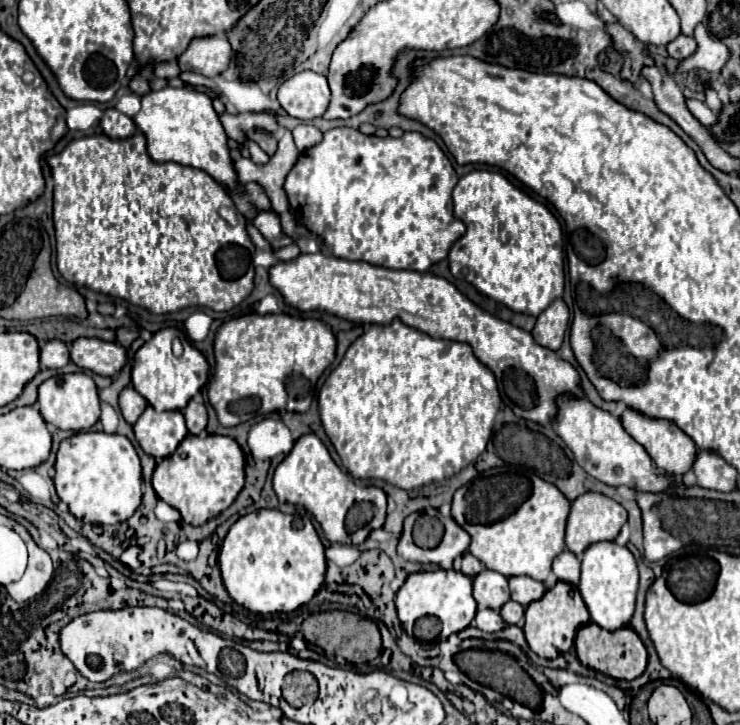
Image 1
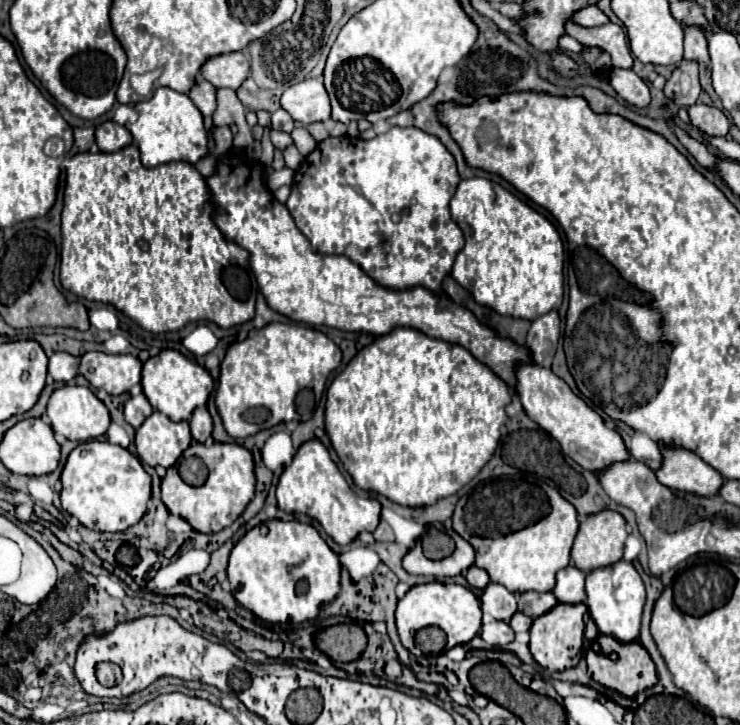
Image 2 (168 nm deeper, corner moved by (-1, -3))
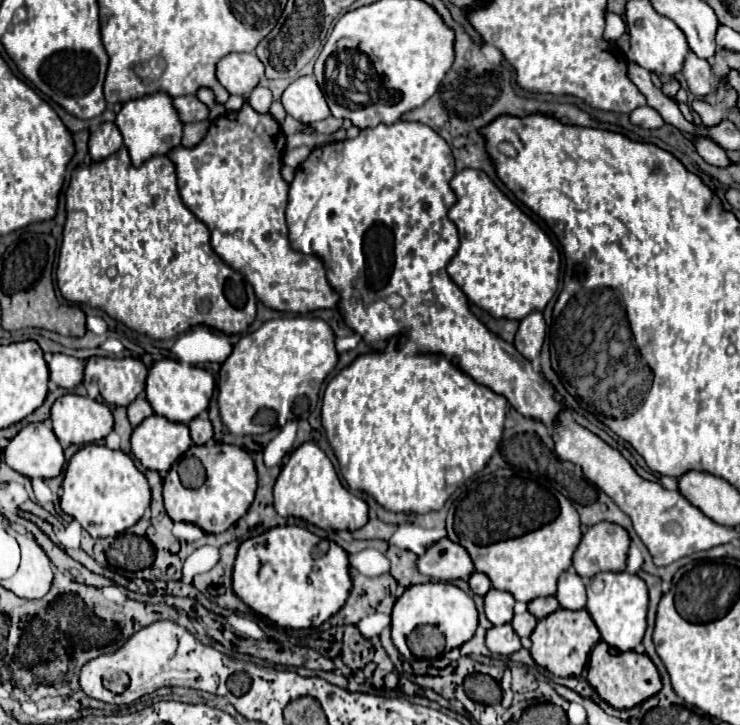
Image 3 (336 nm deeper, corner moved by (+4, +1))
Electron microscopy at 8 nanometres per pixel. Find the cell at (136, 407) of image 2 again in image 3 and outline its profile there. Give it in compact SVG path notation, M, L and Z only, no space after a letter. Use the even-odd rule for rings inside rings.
M137 396L129 406L127 406L127 416L129 416L129 422L131 426L139 426L147 416L153 414L153 408L151 404L145 400L145 396Z

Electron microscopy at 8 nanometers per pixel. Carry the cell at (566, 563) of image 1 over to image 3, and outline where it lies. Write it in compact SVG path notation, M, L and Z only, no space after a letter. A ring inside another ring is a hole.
M573 568L565 570L559 576L555 598L559 600L561 608L567 608L567 610L581 610L581 608L585 608L585 604L587 604L585 584L583 584L583 578L577 576L577 572L573 572Z

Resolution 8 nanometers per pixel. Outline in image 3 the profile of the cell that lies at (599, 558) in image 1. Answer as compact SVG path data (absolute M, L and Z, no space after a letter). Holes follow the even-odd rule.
M599 572L587 582L587 612L591 614L601 638L617 650L633 650L641 644L647 626L647 586L629 572Z

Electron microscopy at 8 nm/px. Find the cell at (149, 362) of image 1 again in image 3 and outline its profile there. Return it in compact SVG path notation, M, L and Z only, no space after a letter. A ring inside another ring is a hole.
M171 358L155 360L149 368L145 382L145 394L155 414L165 416L171 422L183 422L183 424L193 420L199 412L207 410L213 390L215 390L215 378L211 372L199 366L181 364L179 360L171 360Z

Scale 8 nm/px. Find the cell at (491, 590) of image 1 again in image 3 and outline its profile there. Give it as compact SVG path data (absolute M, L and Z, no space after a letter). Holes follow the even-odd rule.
M491 588L485 594L485 616L493 626L511 622L513 606L515 606L515 598L509 592L501 592L497 588Z

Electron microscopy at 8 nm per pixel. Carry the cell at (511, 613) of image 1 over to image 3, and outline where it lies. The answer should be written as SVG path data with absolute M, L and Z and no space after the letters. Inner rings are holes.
M521 612L521 614L515 614L515 616L513 616L511 626L513 626L513 630L519 634L523 646L529 648L529 644L531 644L531 642L529 642L529 636L531 636L533 628L537 626L537 618L535 618L531 612Z

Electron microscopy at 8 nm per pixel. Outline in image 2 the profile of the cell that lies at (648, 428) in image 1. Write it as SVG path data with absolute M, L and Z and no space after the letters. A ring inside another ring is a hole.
M674 448L674 452L662 452L662 460L662 468L656 476L664 486L680 492L692 492L702 498L718 496L724 478L704 460L698 460L694 452Z

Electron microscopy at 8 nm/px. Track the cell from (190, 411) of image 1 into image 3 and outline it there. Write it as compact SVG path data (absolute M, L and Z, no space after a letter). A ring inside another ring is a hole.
M201 416L193 418L189 422L189 430L191 430L191 440L195 444L205 444L205 442L209 442L213 438L213 426L211 426L211 422L207 418L201 418Z

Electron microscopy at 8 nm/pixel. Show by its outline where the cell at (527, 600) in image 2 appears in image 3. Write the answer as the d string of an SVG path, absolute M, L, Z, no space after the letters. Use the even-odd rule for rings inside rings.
M545 596L545 598L537 598L537 600L531 600L527 604L527 610L537 616L537 618L545 618L547 614L555 612L559 608L559 602L555 600L555 596Z

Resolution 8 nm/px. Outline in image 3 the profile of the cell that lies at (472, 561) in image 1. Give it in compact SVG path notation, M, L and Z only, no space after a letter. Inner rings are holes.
M473 572L473 576L469 578L469 588L473 590L473 594L485 596L491 588L491 580L483 572Z

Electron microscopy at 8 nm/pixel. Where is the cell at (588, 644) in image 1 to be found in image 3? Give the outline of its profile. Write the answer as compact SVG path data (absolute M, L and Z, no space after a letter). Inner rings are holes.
M603 640L593 648L589 656L587 678L589 684L599 692L599 696L613 708L631 708L661 690L661 676L647 654L635 650L617 652L615 648L609 648L609 644L605 644Z

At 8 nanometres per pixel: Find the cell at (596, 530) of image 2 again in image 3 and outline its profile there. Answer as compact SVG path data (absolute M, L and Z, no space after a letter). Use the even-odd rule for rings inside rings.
M603 520L583 532L581 544L573 554L573 568L583 580L589 580L597 572L621 572L625 570L627 550L629 534L625 528Z

